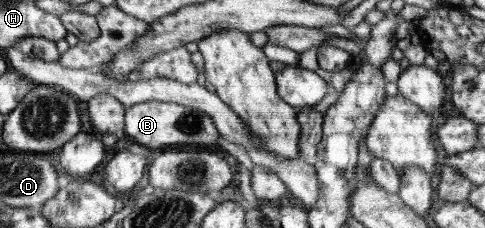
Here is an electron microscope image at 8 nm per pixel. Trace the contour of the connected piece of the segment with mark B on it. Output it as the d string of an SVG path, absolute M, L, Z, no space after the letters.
M156 100L130 106L125 115L125 130L128 142L133 142L133 146L149 146L149 148L171 144L186 146L215 144L221 135L213 118L201 112L199 108Z

